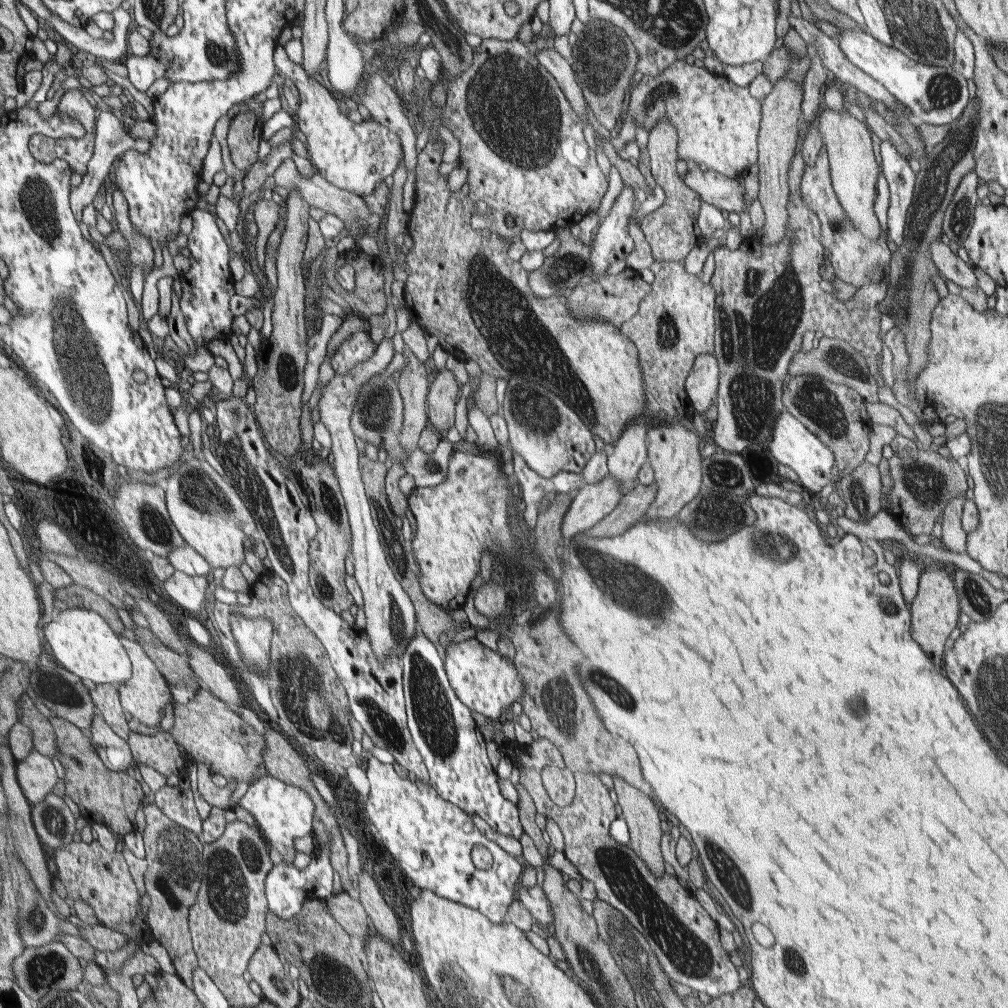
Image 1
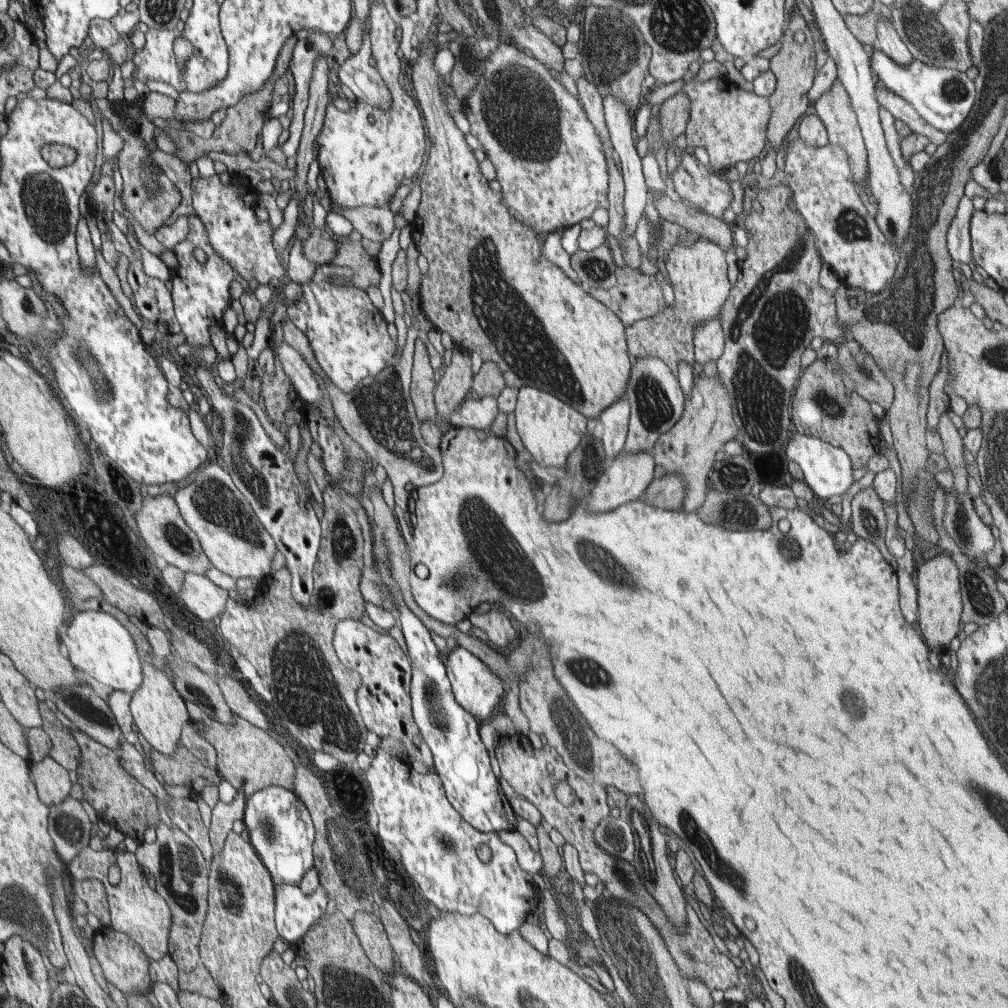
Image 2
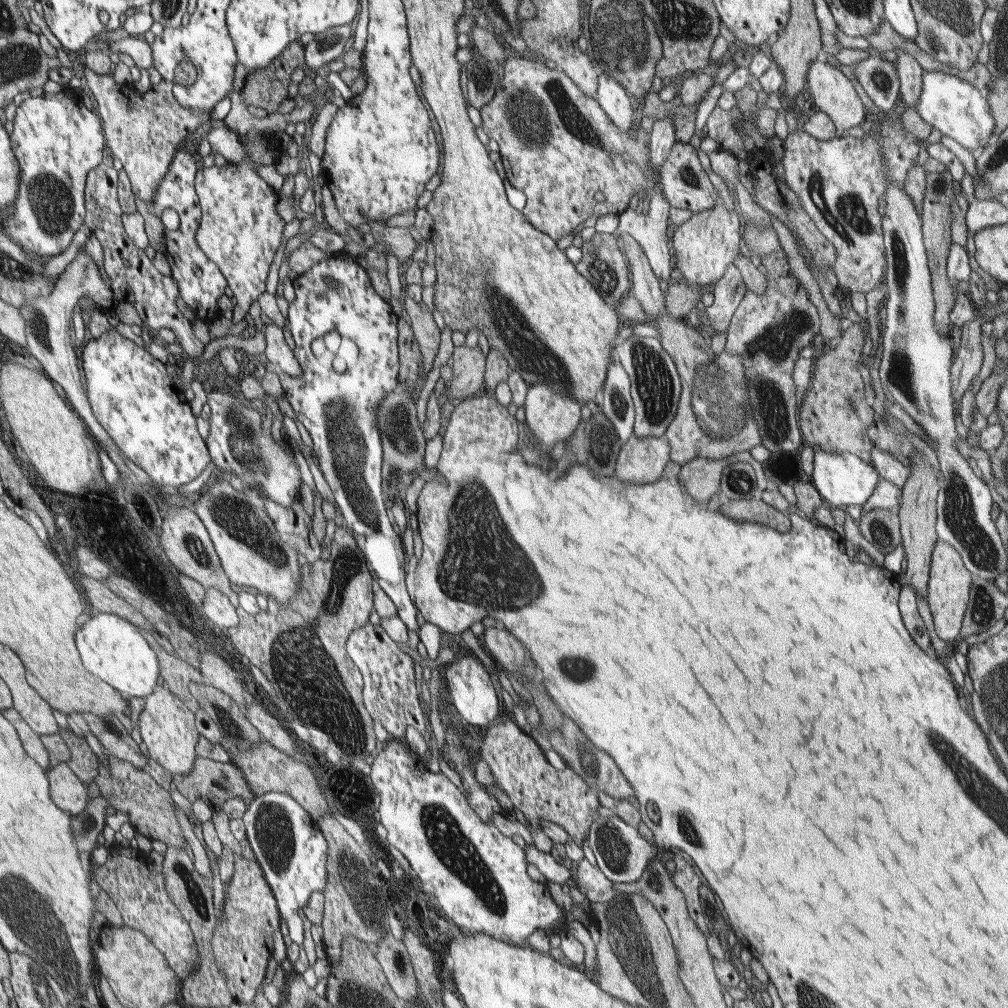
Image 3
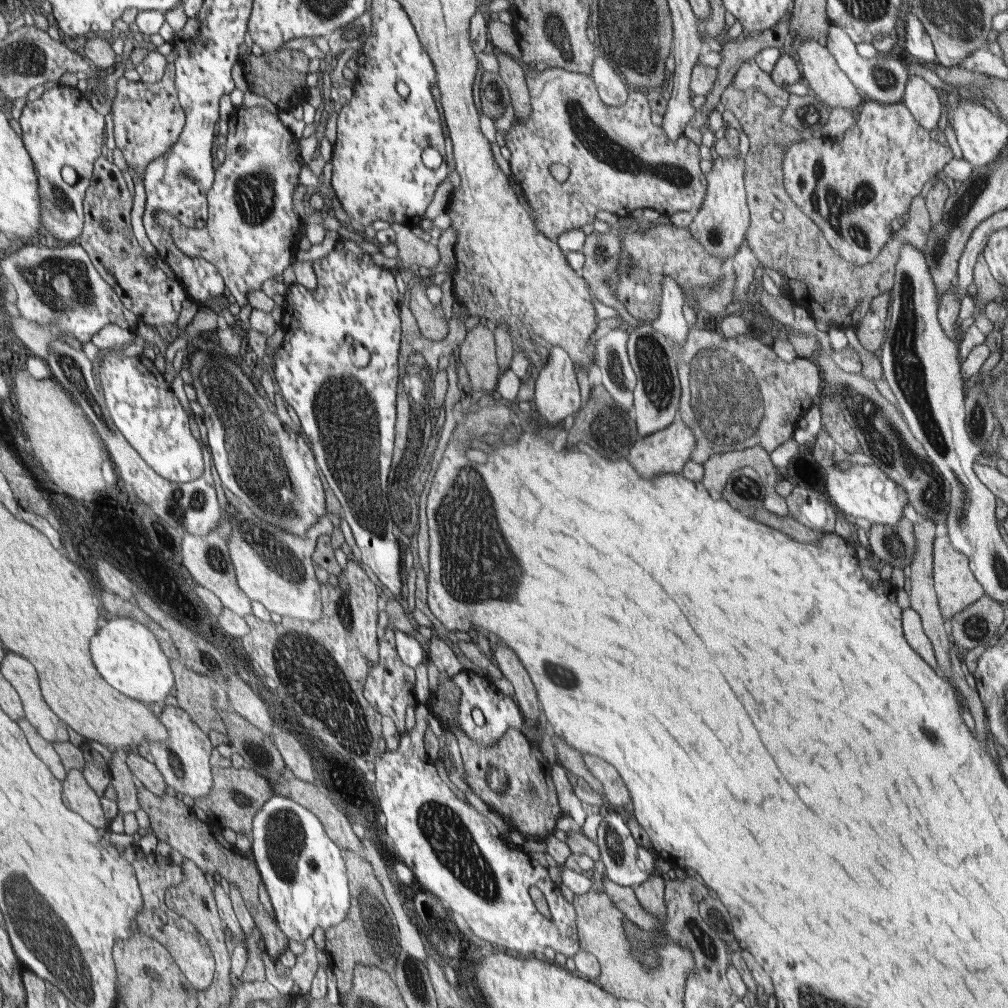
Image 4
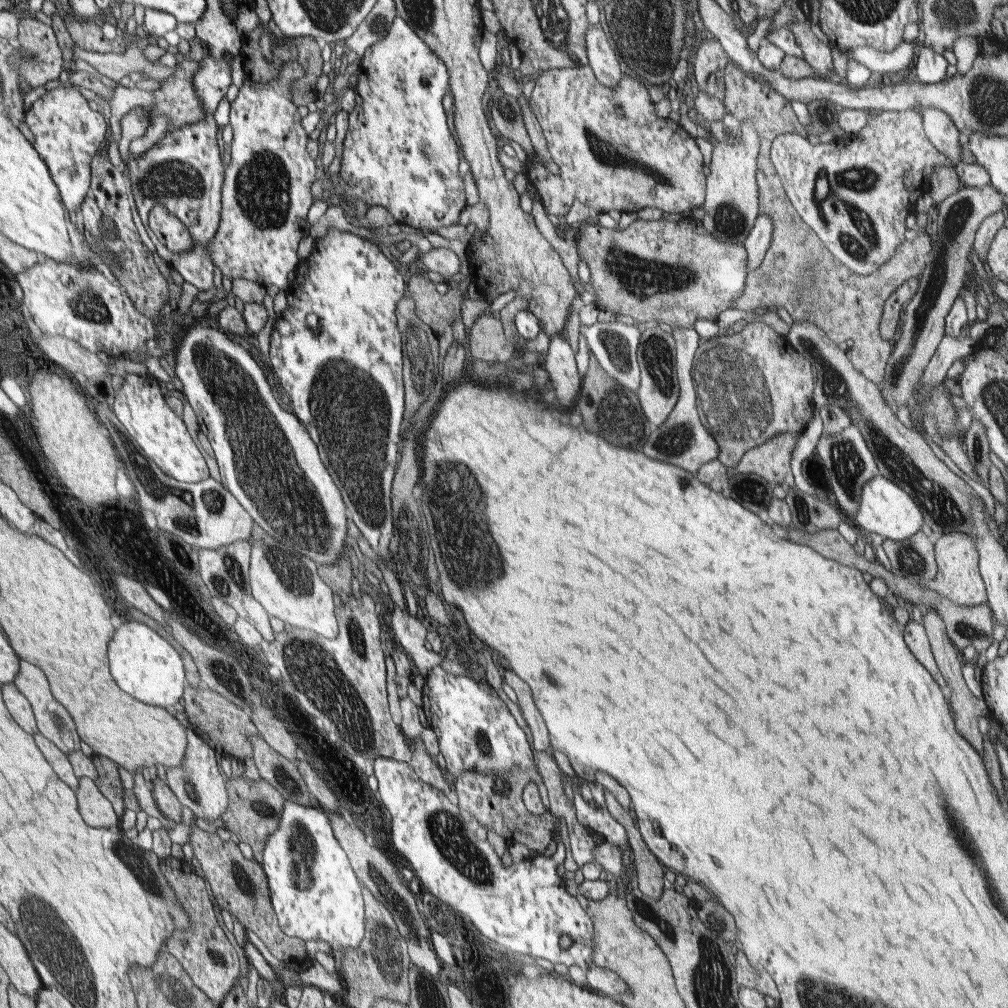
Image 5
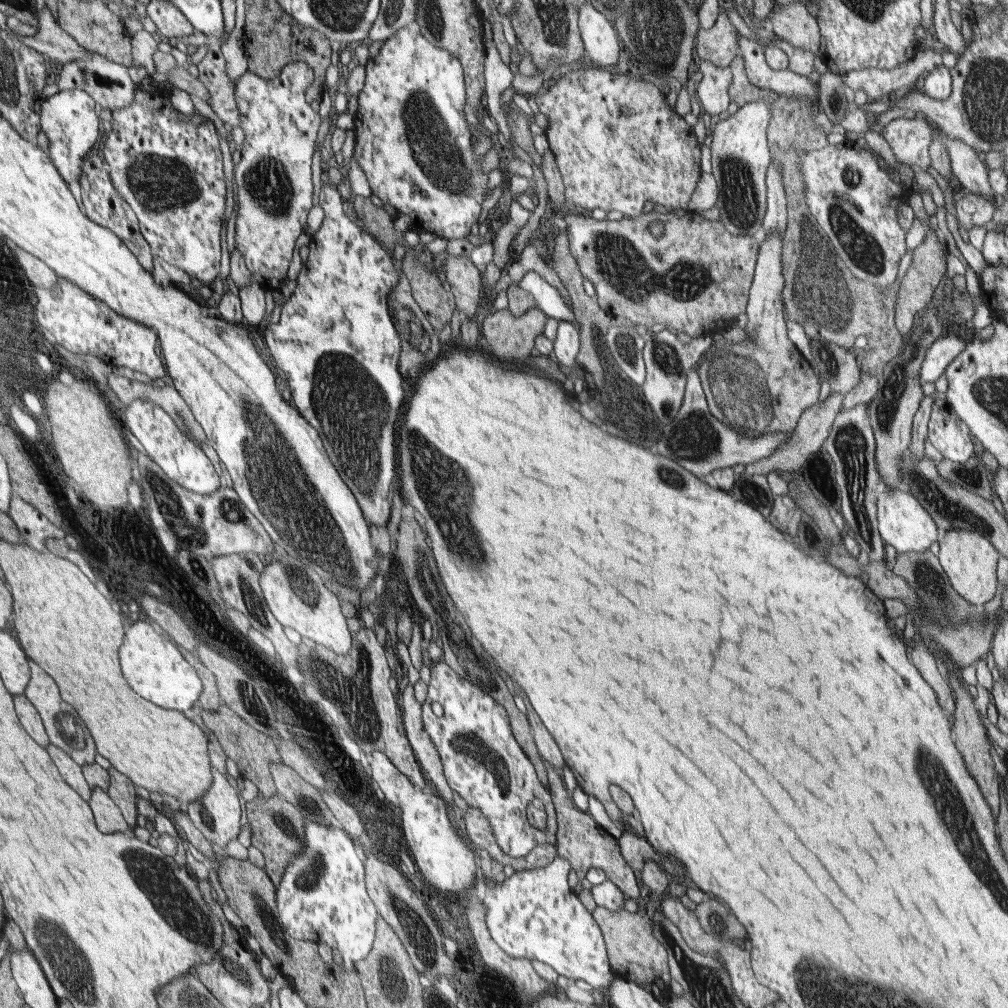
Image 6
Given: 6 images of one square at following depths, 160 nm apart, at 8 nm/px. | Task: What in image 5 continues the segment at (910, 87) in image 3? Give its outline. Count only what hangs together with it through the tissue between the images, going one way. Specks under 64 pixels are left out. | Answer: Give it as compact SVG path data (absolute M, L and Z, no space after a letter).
M932 107L920 109L920 113L926 137L944 156L947 156L953 162L953 166L960 164L962 147L960 146L959 131L952 120L946 113Z

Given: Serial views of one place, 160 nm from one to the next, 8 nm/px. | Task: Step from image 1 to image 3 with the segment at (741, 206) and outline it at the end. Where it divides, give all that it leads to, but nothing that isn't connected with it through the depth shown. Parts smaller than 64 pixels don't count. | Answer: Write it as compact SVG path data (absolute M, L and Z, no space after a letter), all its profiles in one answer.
M676 141L671 149L670 157L660 166L657 172L660 180L660 187L664 193L664 199L672 208L680 208L682 210L690 210L695 213L705 211L718 204L718 193L714 189L710 178L704 171L700 161L698 160L697 149L692 147L690 143Z

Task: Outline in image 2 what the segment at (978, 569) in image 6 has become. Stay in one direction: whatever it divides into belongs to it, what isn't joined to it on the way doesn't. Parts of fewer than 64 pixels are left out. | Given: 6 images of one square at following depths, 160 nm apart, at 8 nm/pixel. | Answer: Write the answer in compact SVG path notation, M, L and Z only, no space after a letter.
M940 554L918 566L917 570L915 585L917 587L919 632L930 649L940 652L950 645L952 638L962 636L963 601L958 580L958 566L950 556Z

